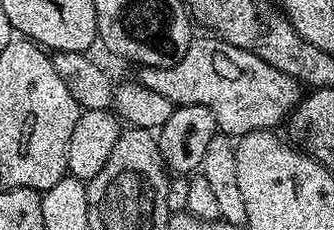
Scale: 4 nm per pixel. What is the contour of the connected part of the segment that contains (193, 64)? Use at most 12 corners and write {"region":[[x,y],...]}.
{"region":[[197,35],[139,83],[201,104],[225,136],[276,130],[301,85],[254,54]]}

